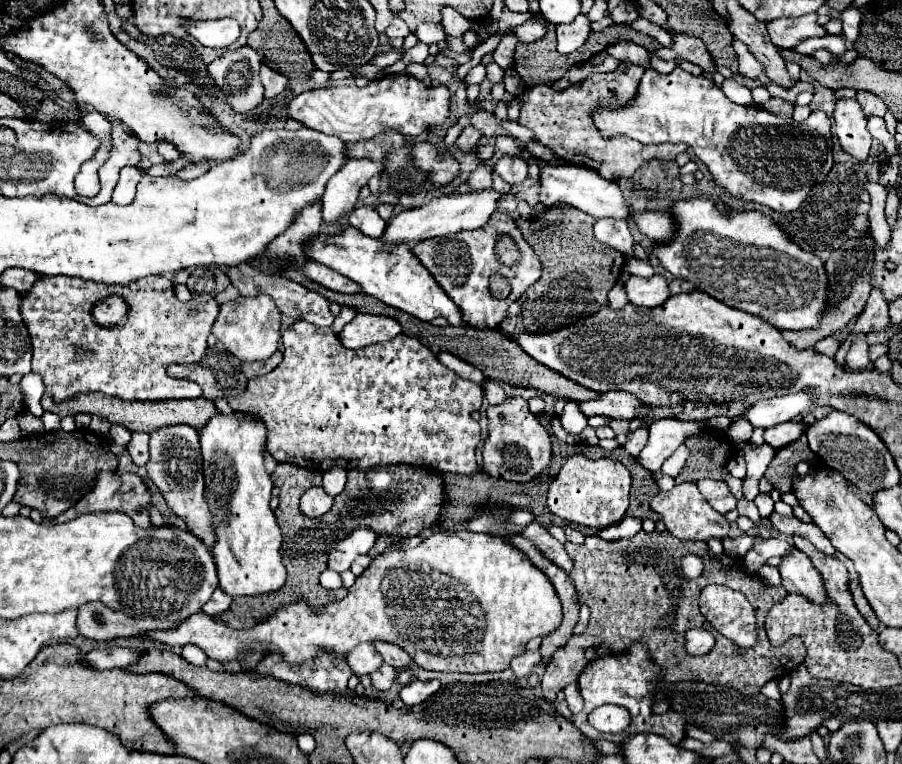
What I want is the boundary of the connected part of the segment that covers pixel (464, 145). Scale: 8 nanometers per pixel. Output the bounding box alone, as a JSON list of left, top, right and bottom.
[457,127,481,153]

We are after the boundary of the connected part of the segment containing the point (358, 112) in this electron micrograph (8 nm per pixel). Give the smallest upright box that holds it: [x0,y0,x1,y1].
[283,75,451,143]

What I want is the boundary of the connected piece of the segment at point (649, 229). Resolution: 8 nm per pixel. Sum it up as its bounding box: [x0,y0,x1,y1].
[635,211,671,241]

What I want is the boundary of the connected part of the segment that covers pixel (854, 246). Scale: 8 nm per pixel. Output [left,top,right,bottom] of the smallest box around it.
[781,235,875,349]

